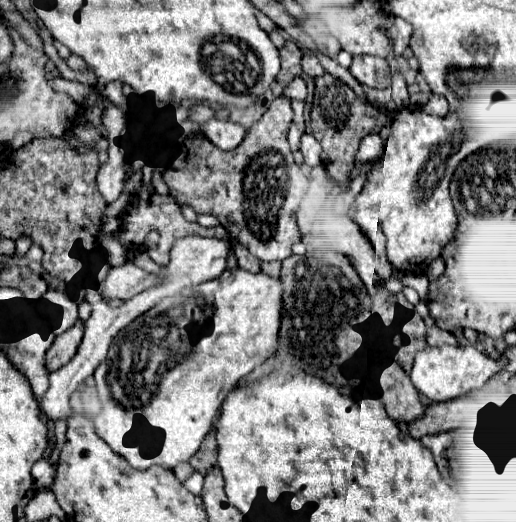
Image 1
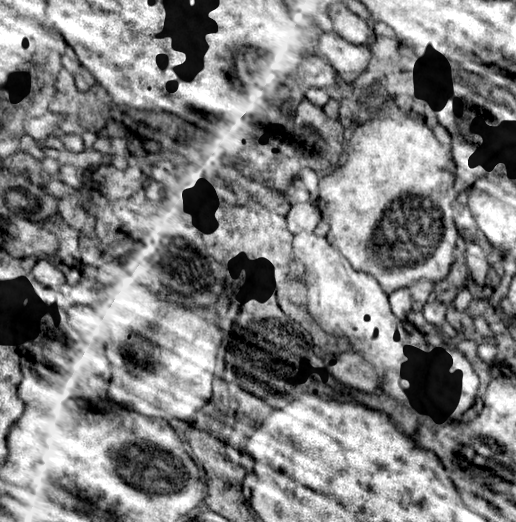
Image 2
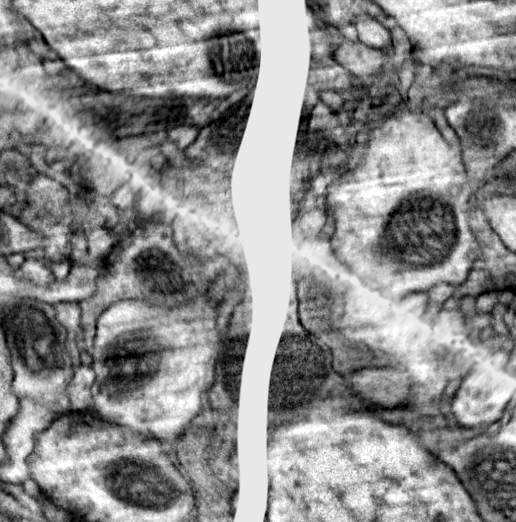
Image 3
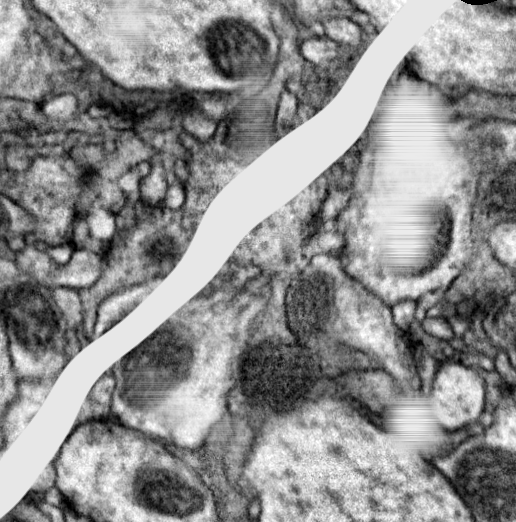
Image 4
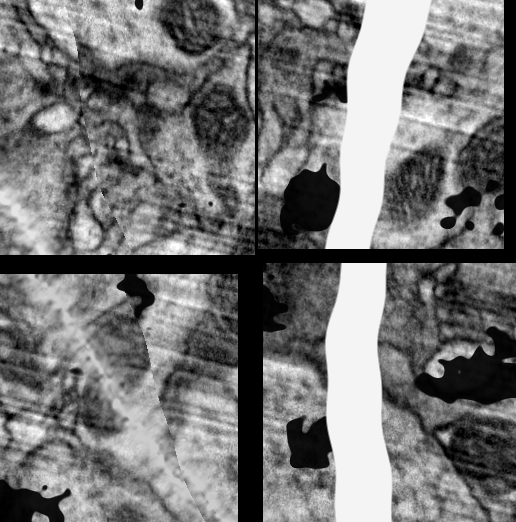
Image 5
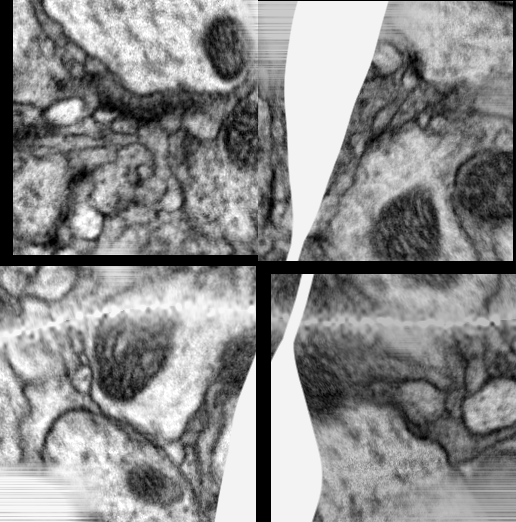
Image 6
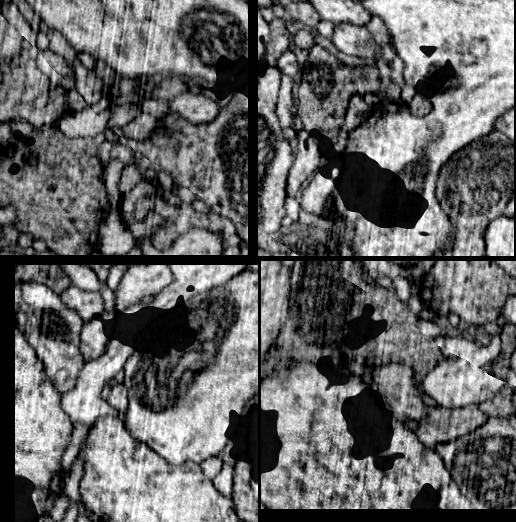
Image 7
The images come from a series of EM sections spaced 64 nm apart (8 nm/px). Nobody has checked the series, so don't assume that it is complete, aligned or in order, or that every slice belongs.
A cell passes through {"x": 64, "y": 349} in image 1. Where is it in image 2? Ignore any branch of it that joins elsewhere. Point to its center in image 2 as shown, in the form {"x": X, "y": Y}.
{"x": 82, "y": 318}

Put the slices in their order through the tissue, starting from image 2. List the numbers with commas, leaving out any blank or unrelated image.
2, 3, 4, 6, 5, 7, 1

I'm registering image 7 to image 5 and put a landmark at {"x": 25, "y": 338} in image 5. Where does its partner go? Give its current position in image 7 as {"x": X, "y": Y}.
{"x": 73, "y": 317}

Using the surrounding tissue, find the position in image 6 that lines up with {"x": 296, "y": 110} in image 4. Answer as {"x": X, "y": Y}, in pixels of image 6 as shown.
{"x": 271, "y": 119}

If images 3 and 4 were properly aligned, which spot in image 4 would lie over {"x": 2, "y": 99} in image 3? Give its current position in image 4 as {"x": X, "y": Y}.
{"x": 0, "y": 87}

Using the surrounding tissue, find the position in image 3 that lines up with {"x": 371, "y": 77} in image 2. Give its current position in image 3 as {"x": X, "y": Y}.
{"x": 386, "y": 81}

